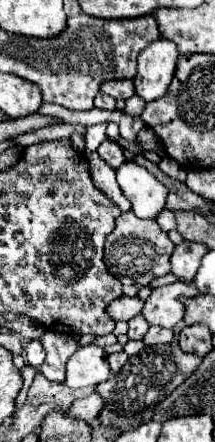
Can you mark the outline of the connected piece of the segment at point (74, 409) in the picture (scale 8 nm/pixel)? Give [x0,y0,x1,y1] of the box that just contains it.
[66,393,102,423]

